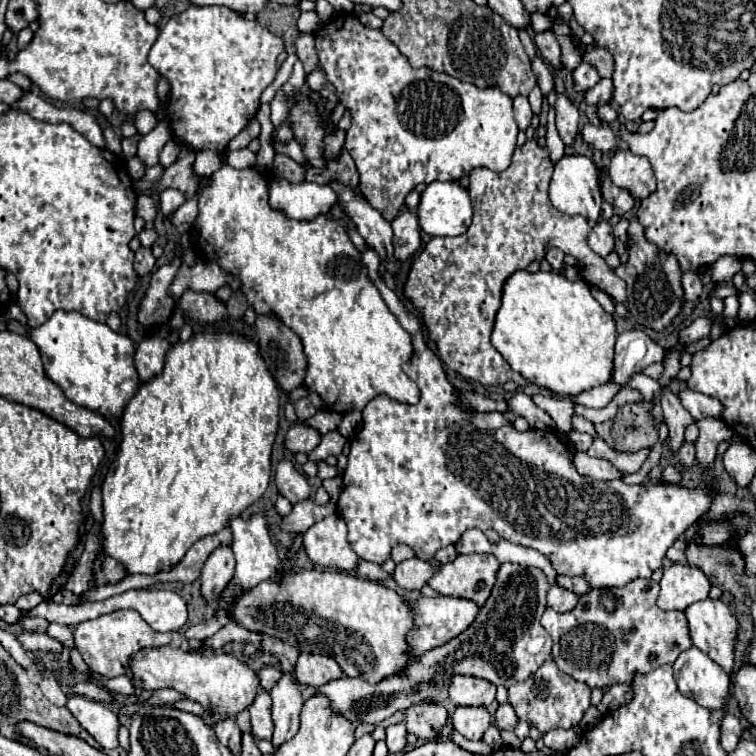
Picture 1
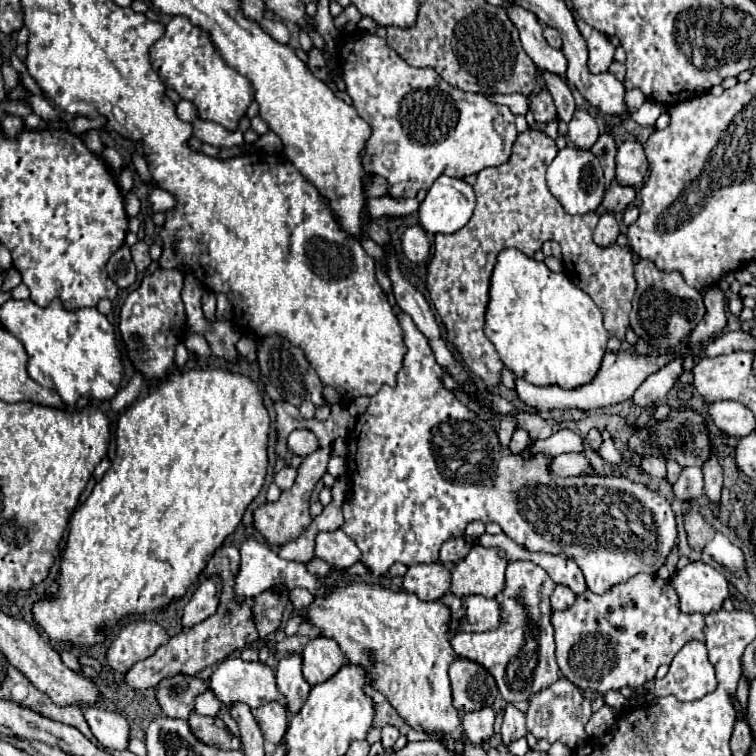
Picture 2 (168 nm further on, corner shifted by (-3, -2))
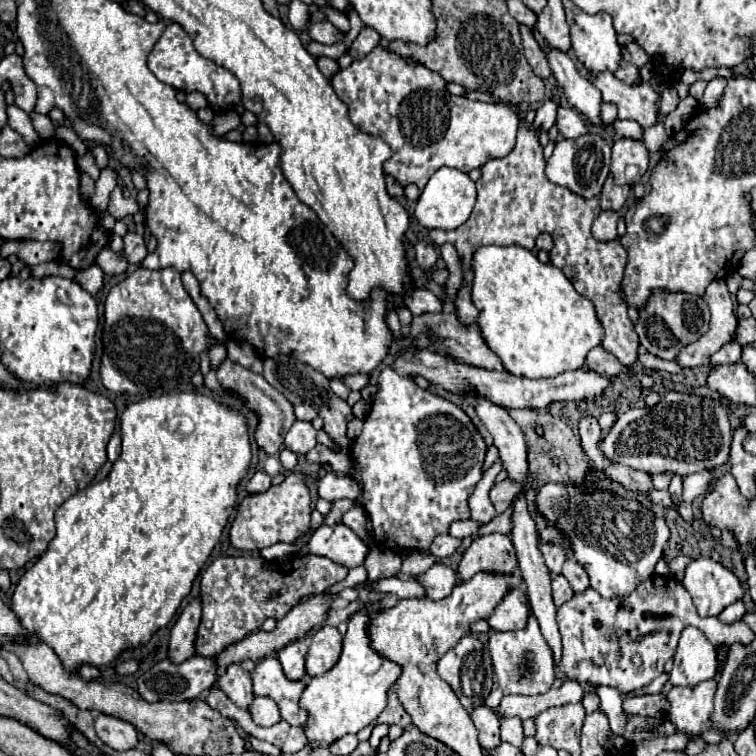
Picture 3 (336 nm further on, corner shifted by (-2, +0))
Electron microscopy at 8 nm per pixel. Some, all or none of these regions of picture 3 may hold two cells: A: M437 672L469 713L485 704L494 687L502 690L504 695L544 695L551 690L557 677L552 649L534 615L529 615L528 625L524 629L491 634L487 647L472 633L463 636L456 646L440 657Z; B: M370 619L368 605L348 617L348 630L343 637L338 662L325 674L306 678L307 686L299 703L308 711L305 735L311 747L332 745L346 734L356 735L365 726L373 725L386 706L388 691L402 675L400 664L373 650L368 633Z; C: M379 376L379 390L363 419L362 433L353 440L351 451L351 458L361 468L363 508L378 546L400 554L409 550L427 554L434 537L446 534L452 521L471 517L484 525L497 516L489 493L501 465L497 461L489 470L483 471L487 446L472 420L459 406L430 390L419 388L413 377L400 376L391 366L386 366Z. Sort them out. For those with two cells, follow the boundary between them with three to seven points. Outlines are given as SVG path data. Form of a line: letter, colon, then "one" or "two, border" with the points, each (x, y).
A: two, border (487, 647), (492, 667), (495, 686)
B: one
C: two, border (483, 471), (467, 498), (467, 508), (471, 516)

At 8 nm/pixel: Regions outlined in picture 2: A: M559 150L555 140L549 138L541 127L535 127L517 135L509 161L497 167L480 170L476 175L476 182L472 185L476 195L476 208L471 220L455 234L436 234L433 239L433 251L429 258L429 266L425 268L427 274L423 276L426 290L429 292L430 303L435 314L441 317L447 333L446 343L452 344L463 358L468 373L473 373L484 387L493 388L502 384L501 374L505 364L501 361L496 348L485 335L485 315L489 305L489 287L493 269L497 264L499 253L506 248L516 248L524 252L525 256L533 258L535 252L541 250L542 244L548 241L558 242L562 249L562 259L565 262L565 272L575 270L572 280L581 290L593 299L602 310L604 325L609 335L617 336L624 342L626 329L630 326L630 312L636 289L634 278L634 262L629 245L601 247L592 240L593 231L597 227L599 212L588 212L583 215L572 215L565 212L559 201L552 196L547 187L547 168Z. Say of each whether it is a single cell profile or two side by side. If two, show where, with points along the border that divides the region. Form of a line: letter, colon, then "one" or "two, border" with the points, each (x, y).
A: one

